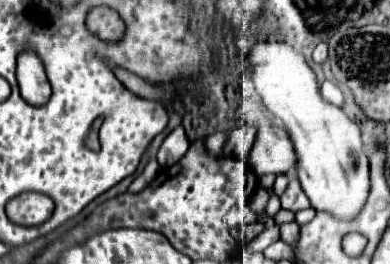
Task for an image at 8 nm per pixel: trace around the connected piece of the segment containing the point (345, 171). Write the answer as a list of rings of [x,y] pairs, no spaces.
[[[259,41],[247,53],[251,83],[261,95],[265,107],[285,125],[295,147],[295,171],[311,207],[329,211],[339,219],[353,219],[369,193],[369,163],[363,155],[361,165],[361,129],[341,107],[323,99],[315,71],[303,53],[289,43]]]

